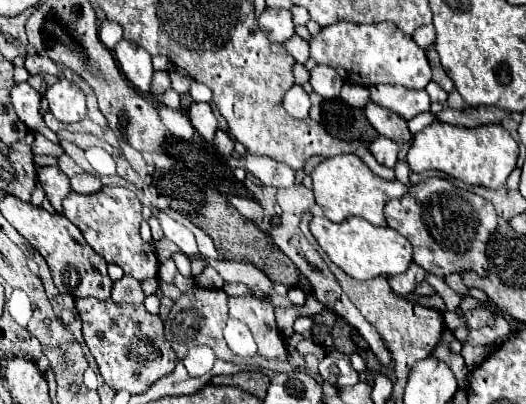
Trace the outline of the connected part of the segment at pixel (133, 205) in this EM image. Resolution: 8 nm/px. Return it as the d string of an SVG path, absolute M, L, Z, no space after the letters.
M103 186L99 192L87 196L69 192L63 200L63 216L69 218L83 232L85 240L97 254L101 254L109 264L121 266L127 276L133 276L137 280L157 276L159 262L153 252L153 246L143 242L139 236L141 202L131 190L119 186Z

